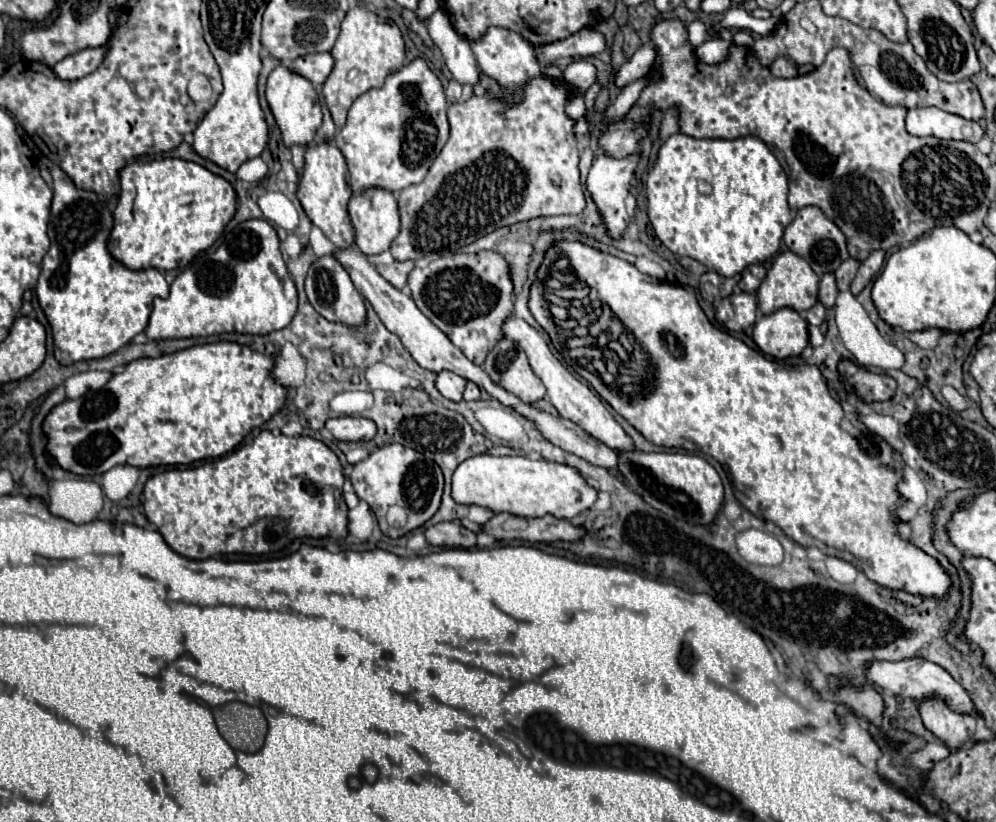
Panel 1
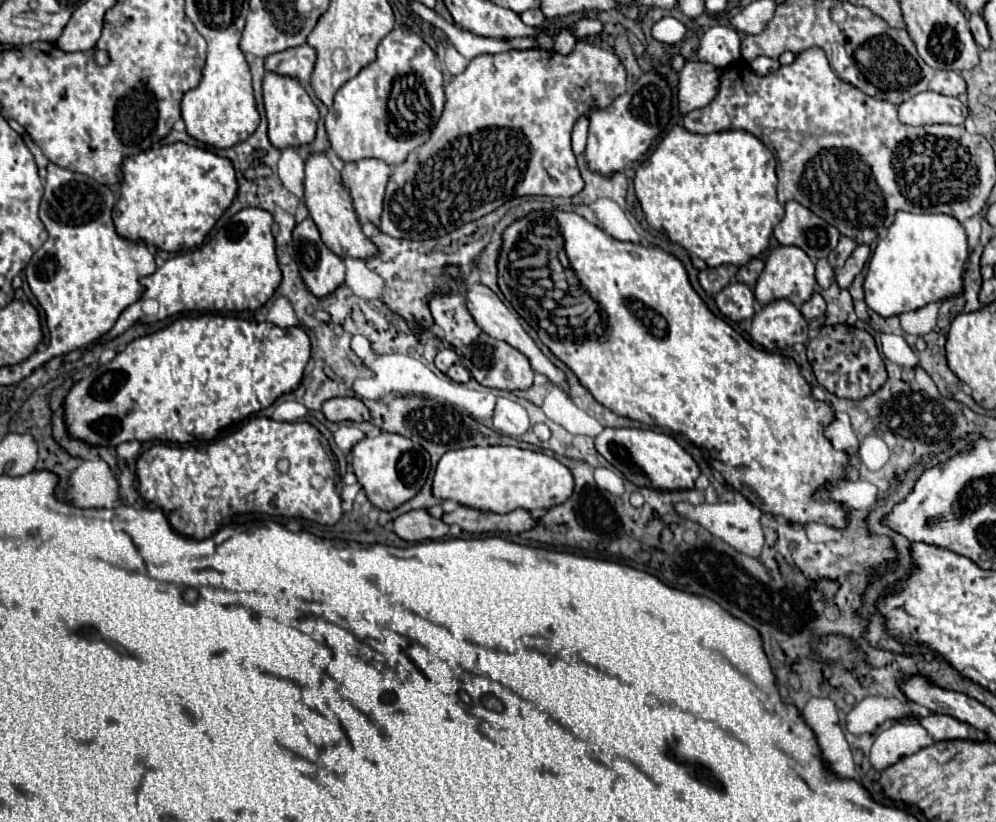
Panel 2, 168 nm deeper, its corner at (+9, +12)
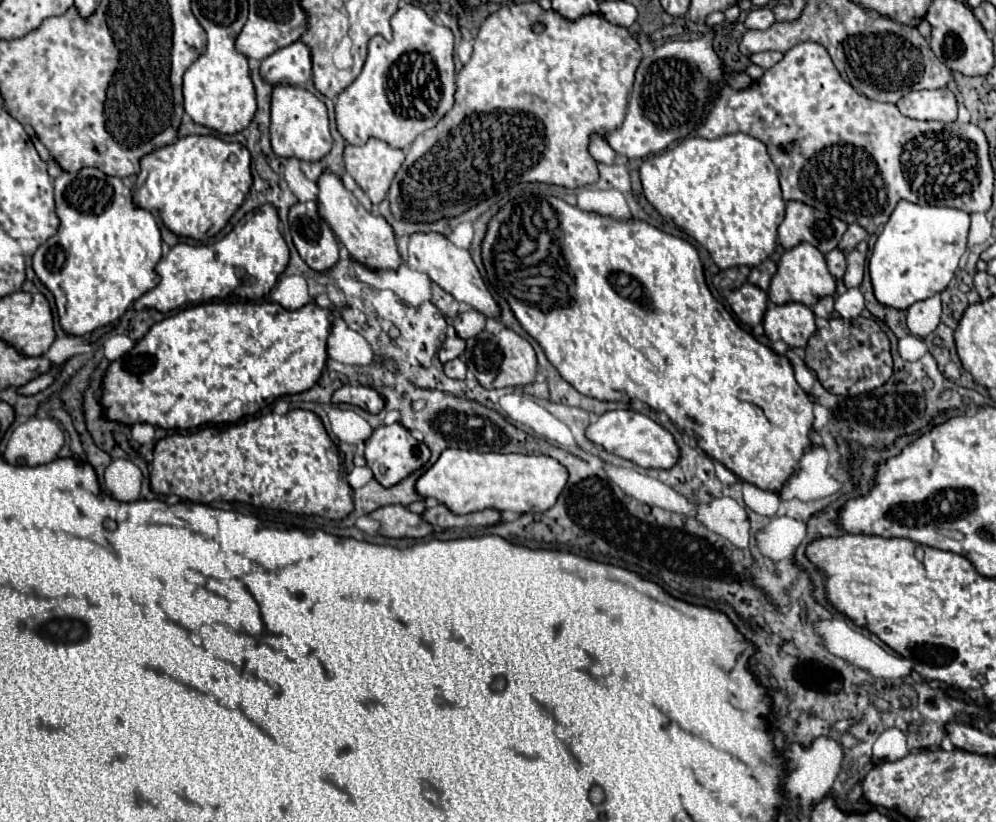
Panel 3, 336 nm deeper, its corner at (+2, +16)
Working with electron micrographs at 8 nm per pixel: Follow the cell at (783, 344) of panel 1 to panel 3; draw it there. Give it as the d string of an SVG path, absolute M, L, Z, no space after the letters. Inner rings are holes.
M800 302L772 306L764 314L764 330L772 342L784 340L790 348L804 348L808 338L816 332L814 314Z

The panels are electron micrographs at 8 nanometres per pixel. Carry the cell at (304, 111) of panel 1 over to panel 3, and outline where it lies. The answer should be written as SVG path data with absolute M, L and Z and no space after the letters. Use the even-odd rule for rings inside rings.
M276 84L272 92L272 124L270 124L272 150L284 158L298 158L316 162L332 148L332 136L328 130L326 104L312 92L300 86Z

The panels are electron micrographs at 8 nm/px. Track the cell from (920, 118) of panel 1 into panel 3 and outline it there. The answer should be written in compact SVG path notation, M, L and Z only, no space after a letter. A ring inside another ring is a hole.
M948 88L910 92L896 104L900 112L914 120L942 120L954 122L958 116L958 102Z

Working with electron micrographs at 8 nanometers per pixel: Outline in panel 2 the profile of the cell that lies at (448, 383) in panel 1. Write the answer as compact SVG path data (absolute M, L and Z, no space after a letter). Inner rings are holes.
M443 346L443 348L437 352L437 356L435 356L435 366L437 366L441 372L447 372L447 368L453 366L453 364L457 364L457 362L459 362L459 356L457 356L457 352L451 350L449 346Z

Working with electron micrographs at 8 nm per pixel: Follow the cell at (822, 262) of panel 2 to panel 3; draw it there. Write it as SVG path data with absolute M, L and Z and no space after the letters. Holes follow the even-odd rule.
M838 248L832 250L832 252L828 252L826 254L826 266L828 266L828 270L830 270L830 274L834 278L842 278L844 270L846 270L846 258L844 258L844 254Z

